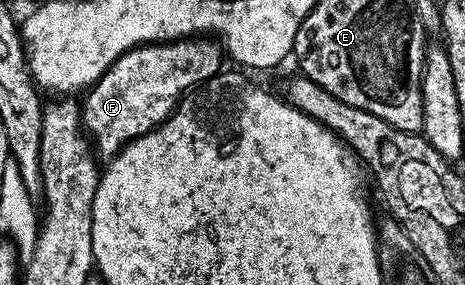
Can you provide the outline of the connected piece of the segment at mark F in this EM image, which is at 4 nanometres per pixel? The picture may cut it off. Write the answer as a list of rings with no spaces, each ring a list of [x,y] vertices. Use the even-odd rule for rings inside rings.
[[[211,36],[177,38],[174,42],[149,42],[146,46],[135,46],[125,51],[95,81],[94,86],[86,91],[87,100],[83,100],[81,104],[83,129],[93,143],[96,155],[100,159],[110,160],[134,138],[140,138],[150,130],[156,130],[174,112],[184,94],[194,90],[202,82],[214,78],[224,69],[223,58],[225,62],[224,47]]]

